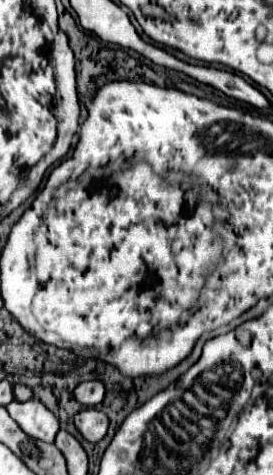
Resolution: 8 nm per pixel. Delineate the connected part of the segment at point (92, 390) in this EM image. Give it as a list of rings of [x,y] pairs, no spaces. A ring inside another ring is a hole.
[[[99,381],[81,383],[73,391],[75,401],[81,403],[83,407],[95,407],[95,405],[99,405],[103,401],[103,395],[105,395],[105,389],[103,389],[103,383],[99,383]]]

